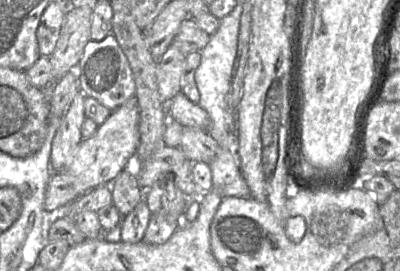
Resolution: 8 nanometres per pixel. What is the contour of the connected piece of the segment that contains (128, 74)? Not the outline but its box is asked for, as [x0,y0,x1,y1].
[76,33,135,111]

